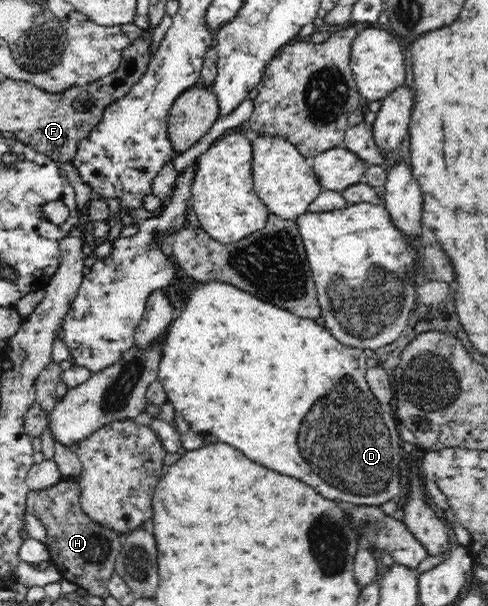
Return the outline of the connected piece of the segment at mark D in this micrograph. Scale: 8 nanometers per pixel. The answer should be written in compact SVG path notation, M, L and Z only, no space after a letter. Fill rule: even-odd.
M195 281L192 288L188 290L187 298L182 302L180 316L169 324L160 347L161 357L157 380L163 384L168 400L174 406L175 417L172 423L176 427L176 431L180 433L183 448L186 451L200 448L214 441L225 442L242 451L248 458L258 460L260 464L264 464L280 474L296 476L298 480L304 480L306 484L316 488L322 496L341 502L380 507L400 494L400 466L398 464L400 464L403 452L400 448L398 434L399 423L392 418L389 409L385 408L374 396L367 383L365 377L367 358L364 351L344 346L326 330L326 327L316 324L312 319L301 318L296 313L277 307L271 302L264 302L253 294L236 288L236 285L232 285L228 281ZM310 444L314 444L312 446L314 454L310 454L308 460L302 460L302 456L312 450Z

